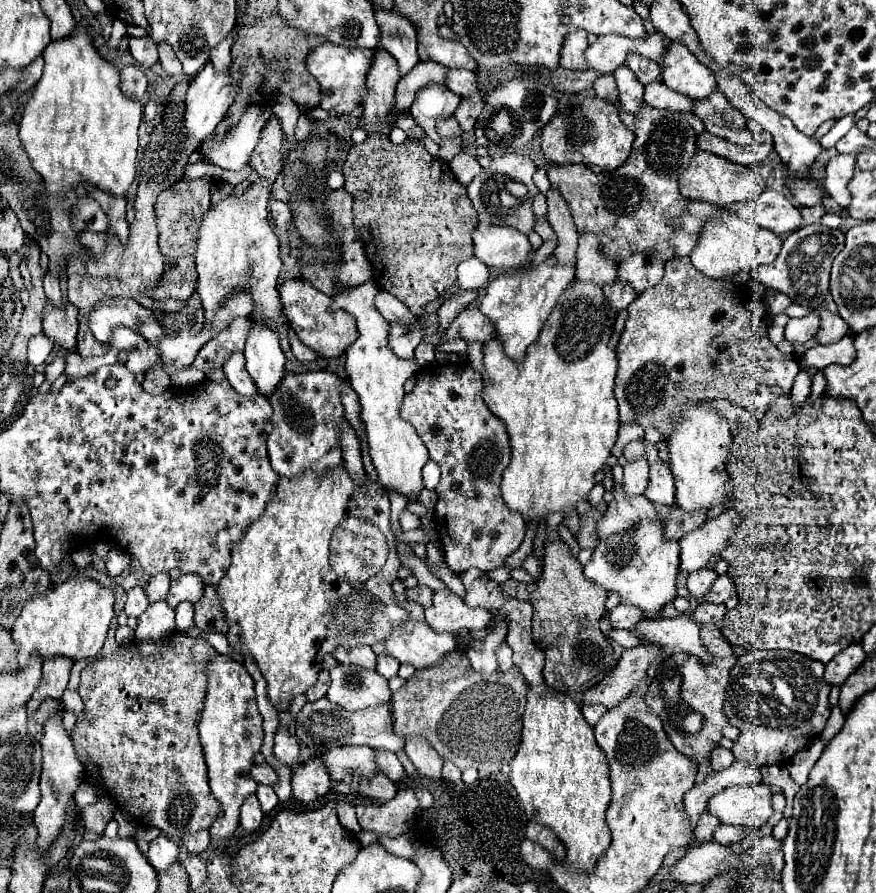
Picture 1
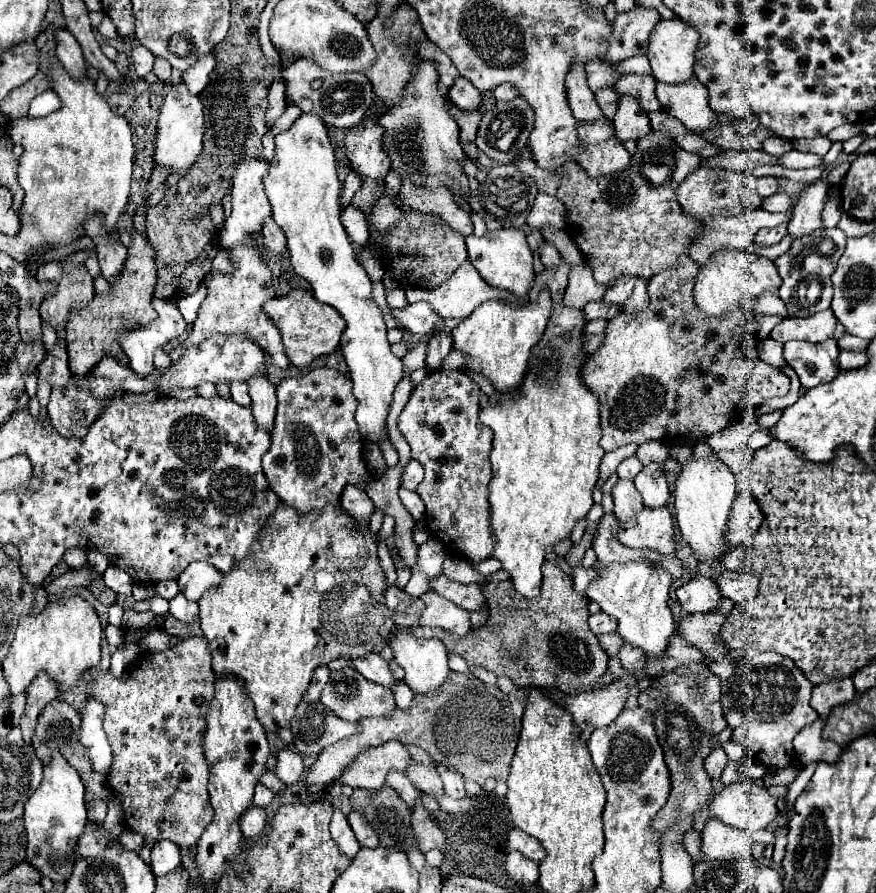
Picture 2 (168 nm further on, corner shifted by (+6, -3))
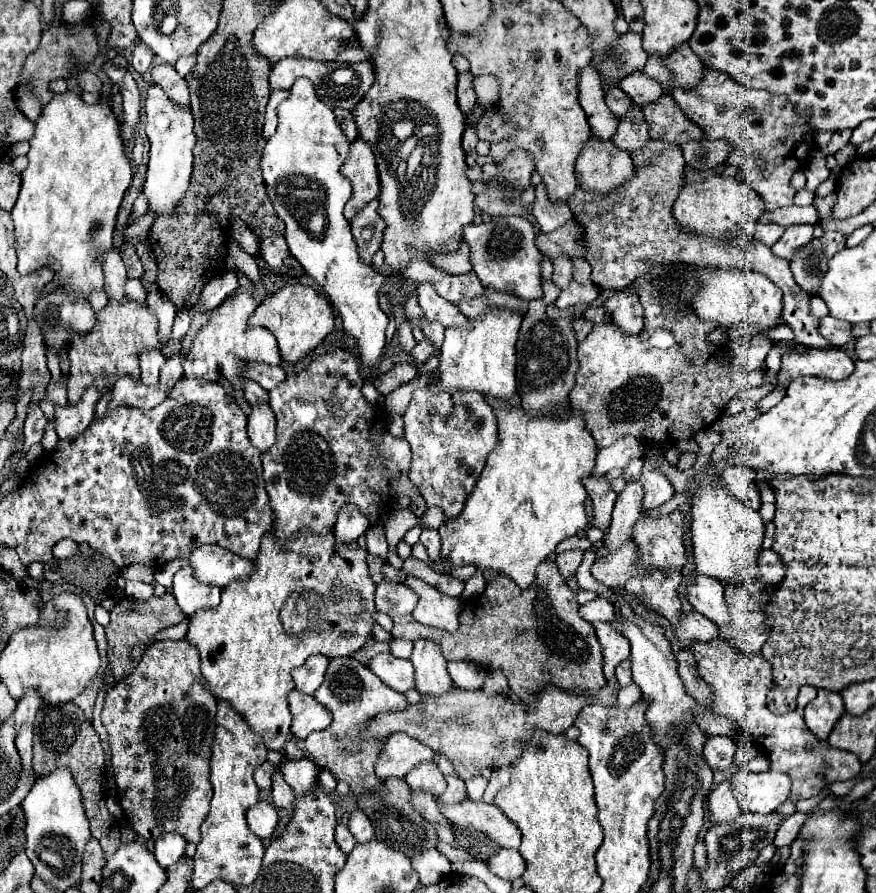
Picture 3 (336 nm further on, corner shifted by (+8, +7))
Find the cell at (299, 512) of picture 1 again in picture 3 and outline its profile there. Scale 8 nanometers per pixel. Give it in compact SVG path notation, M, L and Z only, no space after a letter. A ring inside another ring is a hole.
M270 530L264 536L258 558L254 560L256 572L246 580L230 582L224 588L220 606L206 612L196 612L190 618L186 638L198 648L206 688L214 694L214 698L226 700L248 722L252 732L262 736L268 750L282 752L284 742L290 736L292 716L286 700L288 692L294 690L290 670L300 666L310 654L326 654L328 658L350 656L362 648L366 638L370 638L376 624L372 618L376 612L372 602L376 586L368 576L366 554L368 552L356 542L336 546L330 534L320 538L310 530L300 530L294 540L280 542Z

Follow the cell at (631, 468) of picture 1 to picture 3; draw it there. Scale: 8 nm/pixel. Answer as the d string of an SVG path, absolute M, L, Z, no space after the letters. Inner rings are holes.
M630 480L626 490L618 494L618 500L612 510L612 522L604 536L604 546L596 550L596 560L606 558L632 538L632 528L642 514L642 494L644 488L638 480Z

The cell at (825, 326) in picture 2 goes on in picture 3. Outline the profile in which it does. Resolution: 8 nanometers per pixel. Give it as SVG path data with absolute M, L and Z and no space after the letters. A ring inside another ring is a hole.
M826 316L820 320L820 334L824 334L824 338L828 338L838 348L856 340L852 334L852 324L844 322L844 320L836 320L832 316Z

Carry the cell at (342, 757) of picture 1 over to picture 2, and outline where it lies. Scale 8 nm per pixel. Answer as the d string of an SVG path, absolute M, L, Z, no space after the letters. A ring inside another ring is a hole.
M386 742L378 748L366 748L354 764L350 764L342 776L338 778L342 784L348 784L352 788L366 788L376 790L384 786L386 774L390 770L406 772L406 764L410 762L408 750L398 742Z

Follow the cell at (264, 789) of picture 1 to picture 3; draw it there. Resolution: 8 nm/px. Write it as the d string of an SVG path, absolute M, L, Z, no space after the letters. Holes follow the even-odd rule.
M264 762L260 764L260 768L256 768L254 772L254 780L258 784L260 790L270 790L272 786L272 774L280 768L280 764L272 764L272 762Z

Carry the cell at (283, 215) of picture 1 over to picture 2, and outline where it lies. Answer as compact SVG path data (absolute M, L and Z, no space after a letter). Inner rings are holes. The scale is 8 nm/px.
M266 218L264 228L262 228L262 236L264 236L264 250L270 252L272 256L280 256L286 250L286 236L282 232L282 228L278 228L278 224L274 224L272 218Z

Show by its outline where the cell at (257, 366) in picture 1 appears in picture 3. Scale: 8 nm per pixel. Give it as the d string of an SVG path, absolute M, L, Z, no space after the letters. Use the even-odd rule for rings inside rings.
M268 404L252 406L252 414L248 418L248 436L250 436L250 442L260 452L268 452L274 446L276 442L274 426L276 426L276 418Z

